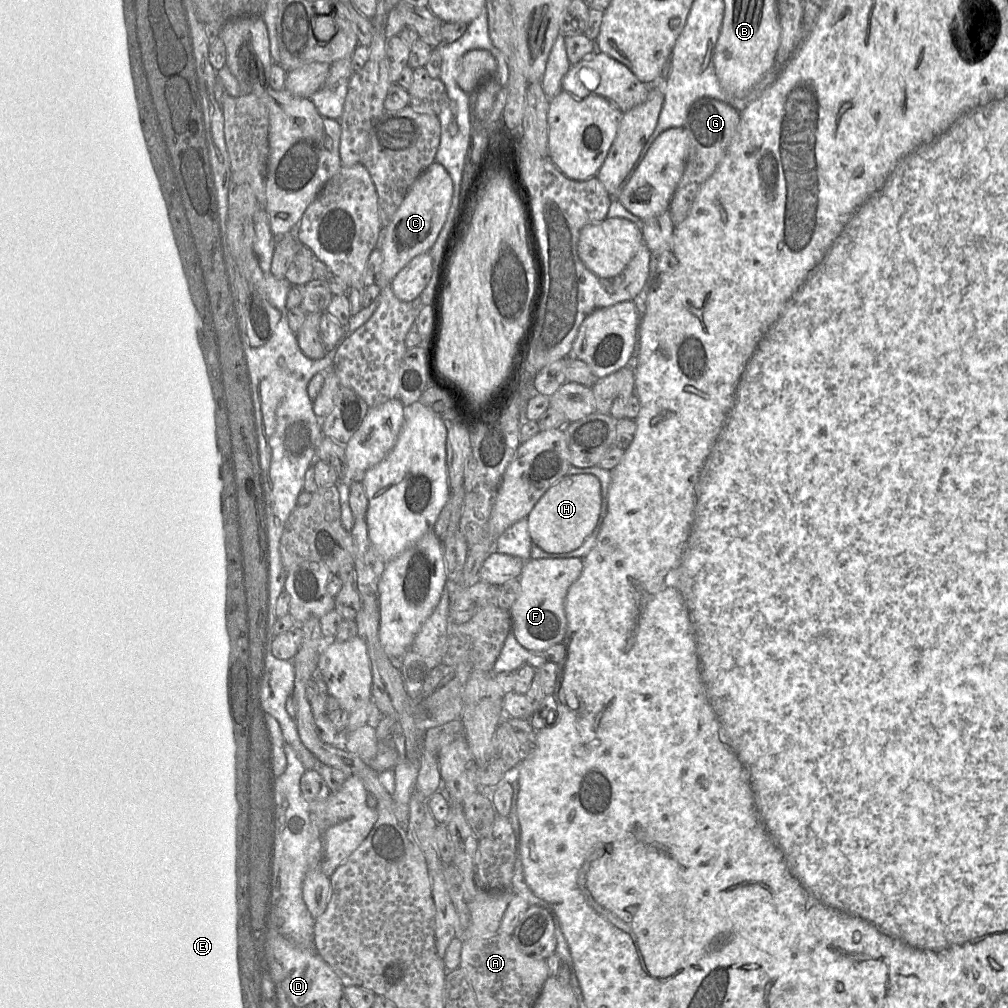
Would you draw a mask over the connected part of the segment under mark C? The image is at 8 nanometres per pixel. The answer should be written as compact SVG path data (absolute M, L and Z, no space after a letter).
M434 161L408 189L403 202L386 227L382 245L383 286L391 284L395 276L414 257L429 253L446 221L451 205L453 184L445 167Z

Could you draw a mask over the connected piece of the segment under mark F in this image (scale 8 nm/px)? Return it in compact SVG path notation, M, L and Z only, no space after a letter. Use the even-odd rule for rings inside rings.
M579 557L540 558L525 561L519 576L520 594L509 610L511 632L528 651L546 651L563 643L566 635L566 597L584 568Z

